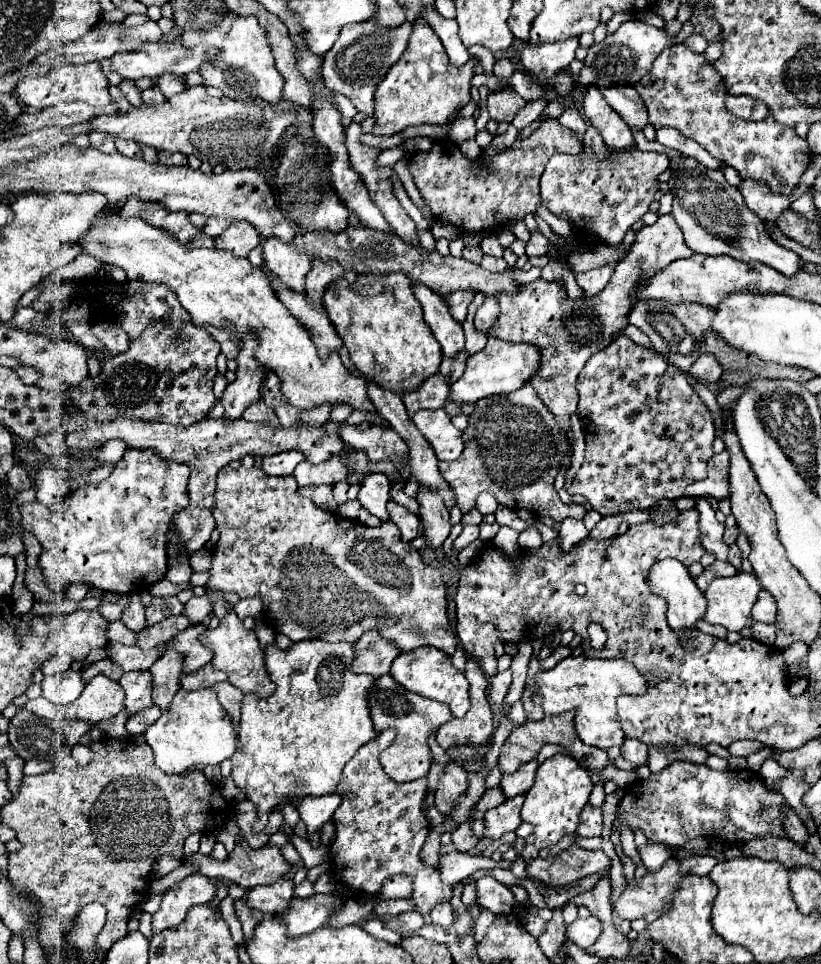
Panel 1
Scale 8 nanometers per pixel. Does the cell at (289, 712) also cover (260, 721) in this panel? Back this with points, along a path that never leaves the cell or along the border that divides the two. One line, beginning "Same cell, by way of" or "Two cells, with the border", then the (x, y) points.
Same cell, by way of (274, 718)

